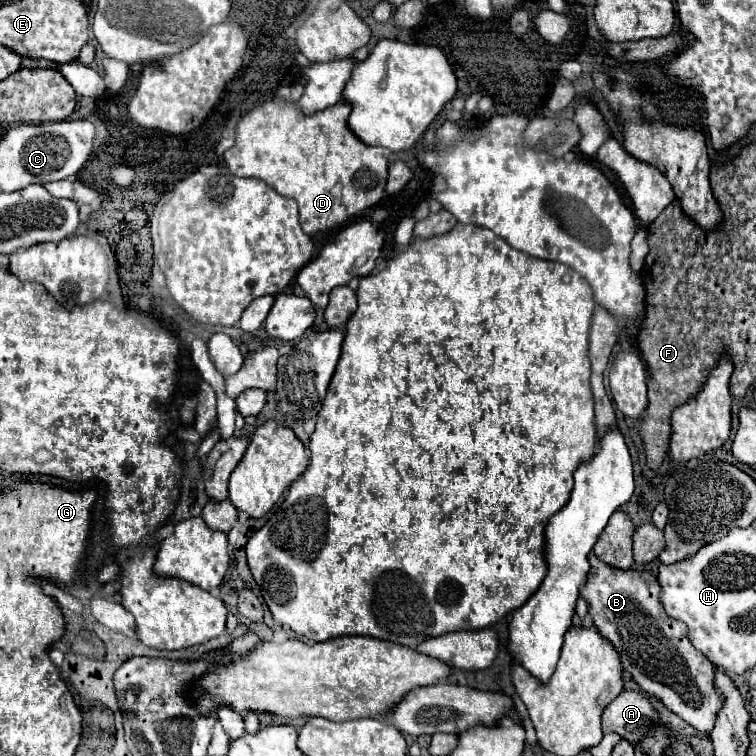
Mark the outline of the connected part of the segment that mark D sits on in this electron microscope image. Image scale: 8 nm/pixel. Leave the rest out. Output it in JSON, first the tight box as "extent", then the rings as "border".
{"extent":[223,96,393,234],"border":[[[273,96],[239,120],[235,146],[223,156],[225,164],[235,176],[261,178],[279,194],[295,198],[305,234],[325,232],[379,202],[393,154],[387,148],[361,142],[347,128],[349,112],[351,104],[339,102],[313,116],[305,116],[293,102]]]}

